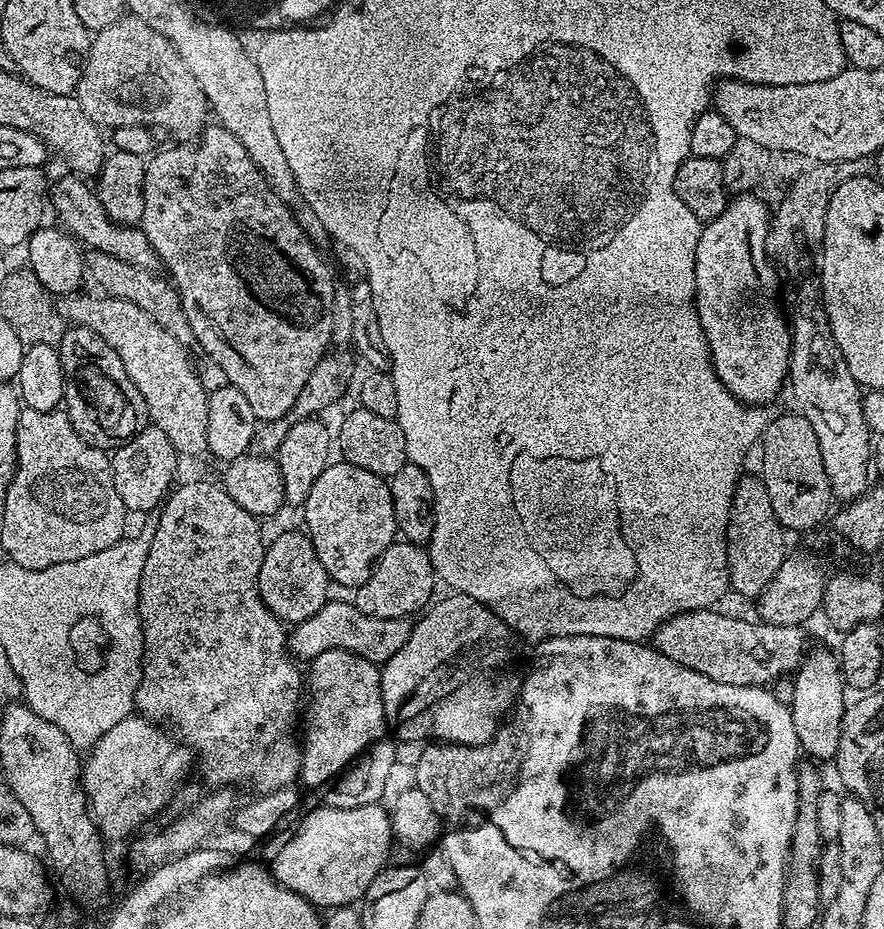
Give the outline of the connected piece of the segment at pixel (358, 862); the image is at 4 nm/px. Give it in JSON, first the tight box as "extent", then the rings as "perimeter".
{"extent":[263,802,394,910],"perimeter":[[[377,802],[353,808],[319,806],[313,812],[305,811],[295,826],[275,833],[265,843],[269,843],[264,848],[265,858],[263,857],[268,871],[284,888],[306,898],[320,910],[347,908],[363,901],[370,882],[374,882],[374,878],[378,878],[378,874],[384,871],[389,863],[388,855],[394,849],[392,818],[389,809],[382,805],[383,803]]]}

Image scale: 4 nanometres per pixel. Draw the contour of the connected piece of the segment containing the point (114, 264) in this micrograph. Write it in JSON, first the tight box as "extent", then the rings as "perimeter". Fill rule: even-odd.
{"extent":[86,251,198,350],"perimeter":[[[93,251],[87,257],[86,268],[96,279],[96,284],[101,293],[107,294],[114,299],[125,299],[126,302],[132,302],[139,309],[144,310],[156,323],[160,323],[185,346],[192,350],[197,347],[198,341],[196,335],[192,333],[190,322],[184,313],[184,307],[180,301],[180,293],[171,279],[165,278],[159,271],[151,268],[139,268],[130,262],[122,262],[122,258],[114,258],[110,254],[102,254]]]}

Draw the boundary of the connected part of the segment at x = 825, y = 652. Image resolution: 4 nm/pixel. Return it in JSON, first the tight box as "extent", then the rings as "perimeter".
{"extent":[791,648,846,761],"perimeter":[[[816,648],[807,653],[791,677],[794,684],[794,700],[791,705],[794,718],[794,734],[798,734],[801,753],[816,760],[831,761],[838,750],[840,727],[844,717],[846,685],[840,669],[837,653],[828,648]]]}

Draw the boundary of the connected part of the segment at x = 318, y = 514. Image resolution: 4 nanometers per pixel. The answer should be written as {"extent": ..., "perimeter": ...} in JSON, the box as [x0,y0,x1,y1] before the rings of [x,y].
{"extent":[302,463,398,590],"perimeter":[[[329,463],[328,468],[318,474],[318,482],[310,486],[310,494],[306,494],[302,505],[303,527],[312,540],[318,562],[326,566],[329,581],[355,590],[370,578],[380,555],[397,539],[398,529],[389,481],[370,474],[370,470],[339,463]]]}

